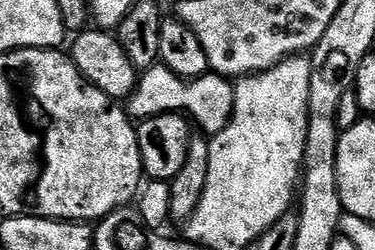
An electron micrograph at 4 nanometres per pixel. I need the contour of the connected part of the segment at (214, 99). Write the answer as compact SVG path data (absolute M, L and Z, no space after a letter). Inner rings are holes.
M160 62L156 63L149 69L146 69L138 79L138 88L136 93L127 100L128 113L137 120L154 118L156 115L186 112L192 121L197 125L202 133L212 136L218 134L227 126L233 118L234 112L234 92L236 87L230 79L222 79L219 84L213 84L209 90L190 90L190 86L184 79L171 73L170 69Z

